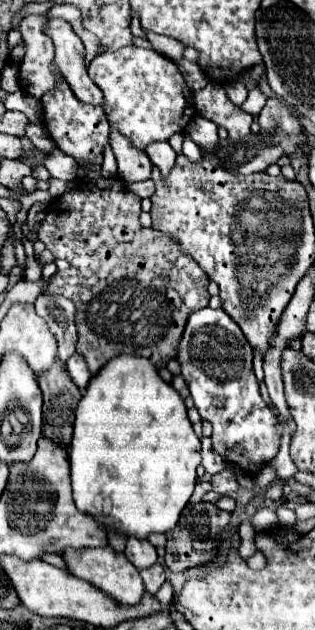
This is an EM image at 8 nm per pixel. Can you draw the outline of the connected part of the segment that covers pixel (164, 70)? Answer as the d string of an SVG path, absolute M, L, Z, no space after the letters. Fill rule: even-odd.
M128 46L116 54L98 54L88 74L104 94L104 112L114 130L126 136L138 150L152 142L166 142L172 134L184 130L194 116L192 92L184 82L178 66L154 50Z

